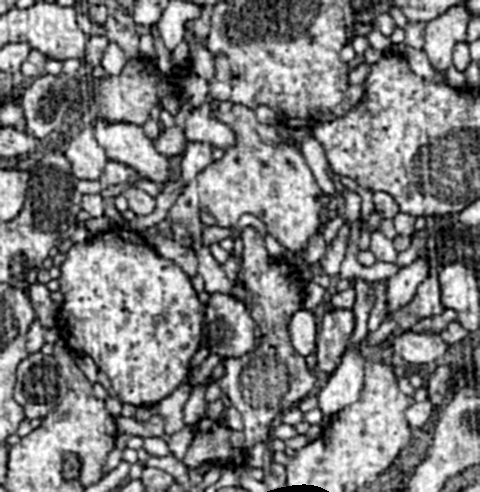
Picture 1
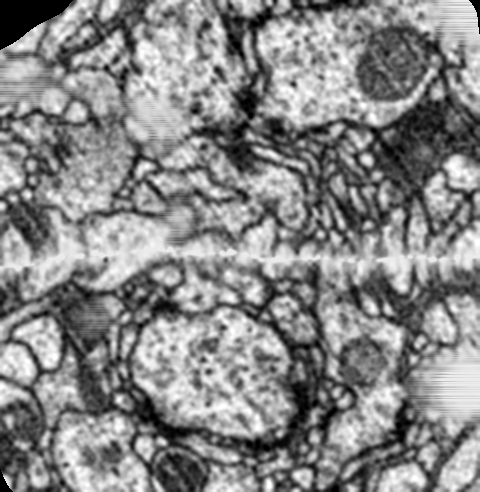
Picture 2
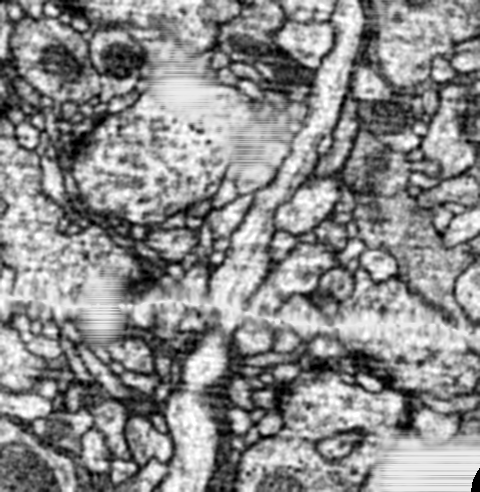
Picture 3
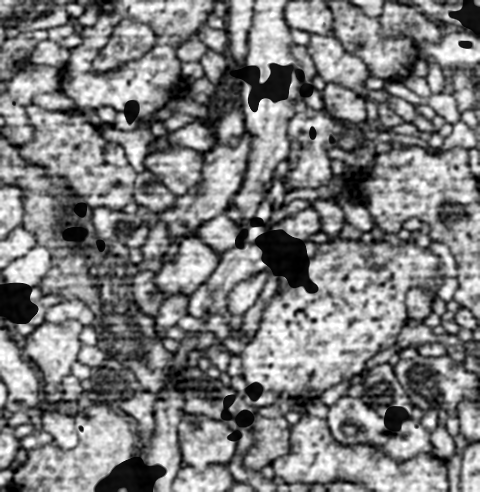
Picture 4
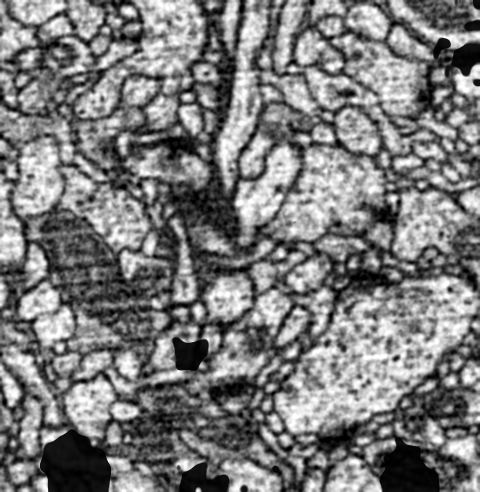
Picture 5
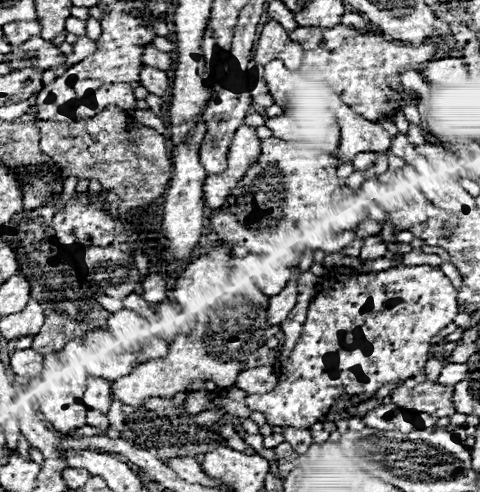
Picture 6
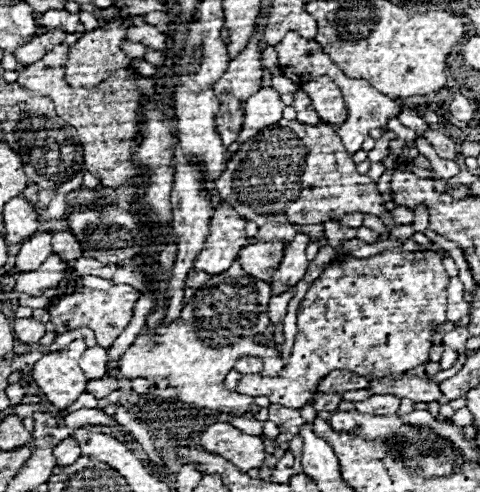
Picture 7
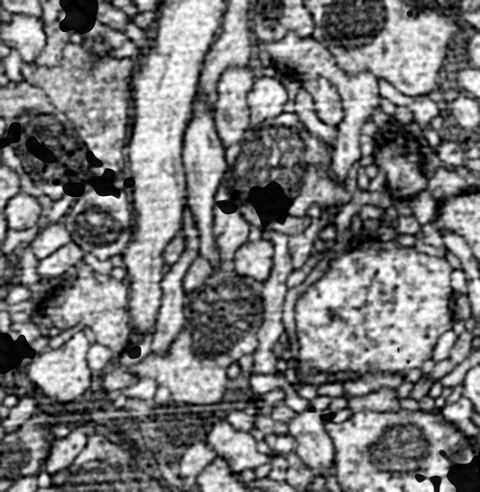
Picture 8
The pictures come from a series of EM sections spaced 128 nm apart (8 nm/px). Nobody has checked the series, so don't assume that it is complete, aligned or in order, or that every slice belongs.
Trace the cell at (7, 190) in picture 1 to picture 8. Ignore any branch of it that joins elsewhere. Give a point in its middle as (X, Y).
(239, 448)

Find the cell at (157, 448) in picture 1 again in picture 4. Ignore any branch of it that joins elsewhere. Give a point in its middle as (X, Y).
(463, 318)

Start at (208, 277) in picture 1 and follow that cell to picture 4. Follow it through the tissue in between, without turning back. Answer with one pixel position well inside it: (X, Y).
(240, 263)

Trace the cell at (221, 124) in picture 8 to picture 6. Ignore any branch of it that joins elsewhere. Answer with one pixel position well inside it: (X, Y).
(226, 112)

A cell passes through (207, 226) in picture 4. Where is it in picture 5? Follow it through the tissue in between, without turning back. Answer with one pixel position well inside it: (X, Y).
(265, 274)

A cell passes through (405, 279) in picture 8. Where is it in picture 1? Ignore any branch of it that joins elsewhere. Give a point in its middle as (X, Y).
(135, 315)

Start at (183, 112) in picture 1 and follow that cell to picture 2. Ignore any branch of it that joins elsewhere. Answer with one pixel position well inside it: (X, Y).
(144, 200)

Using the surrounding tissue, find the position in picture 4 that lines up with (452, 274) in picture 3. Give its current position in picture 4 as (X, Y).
(26, 228)

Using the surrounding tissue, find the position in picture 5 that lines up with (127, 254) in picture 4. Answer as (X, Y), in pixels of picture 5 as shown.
(152, 305)

